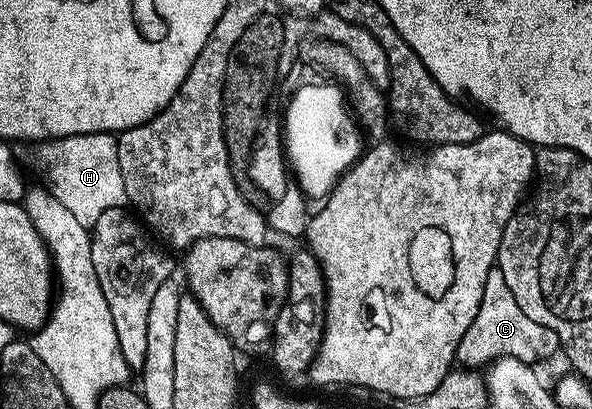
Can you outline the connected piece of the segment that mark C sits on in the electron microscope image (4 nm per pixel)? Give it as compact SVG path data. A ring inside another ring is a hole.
M497 266L488 274L490 284L484 282L484 298L480 298L480 310L474 313L472 326L466 328L464 338L458 344L457 363L469 365L470 352L485 362L501 360L503 356L511 356L531 366L537 360L546 360L549 356L559 355L560 345L556 330L548 330L548 326L540 326L516 306L516 298L512 298L512 290L508 290L508 282L504 282L504 274L500 274Z

